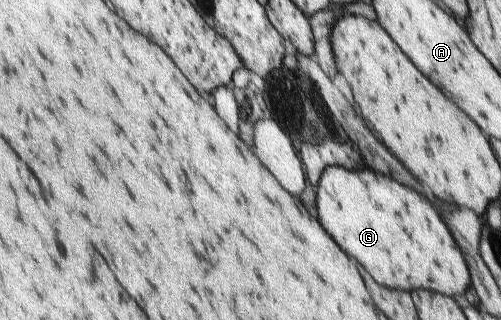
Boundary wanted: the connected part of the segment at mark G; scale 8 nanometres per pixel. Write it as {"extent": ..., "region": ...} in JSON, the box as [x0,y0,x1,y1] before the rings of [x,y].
{"extent":[315,167,472,298],"region":[[[326,167],[315,191],[318,220],[326,224],[326,232],[330,232],[330,236],[334,236],[334,240],[338,240],[338,244],[342,244],[342,248],[346,248],[346,252],[350,252],[350,256],[354,256],[380,286],[407,293],[421,289],[452,298],[465,294],[472,286],[468,266],[450,236],[450,230],[432,204],[420,194],[368,167],[358,170]]]}

